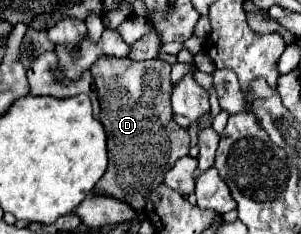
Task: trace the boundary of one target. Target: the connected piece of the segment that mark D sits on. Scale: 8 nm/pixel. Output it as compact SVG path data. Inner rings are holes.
M99 58L91 70L101 104L101 124L107 132L109 166L93 194L113 196L143 214L149 196L175 162L189 152L189 132L173 120L171 112L171 64L159 58L135 62L129 58Z

